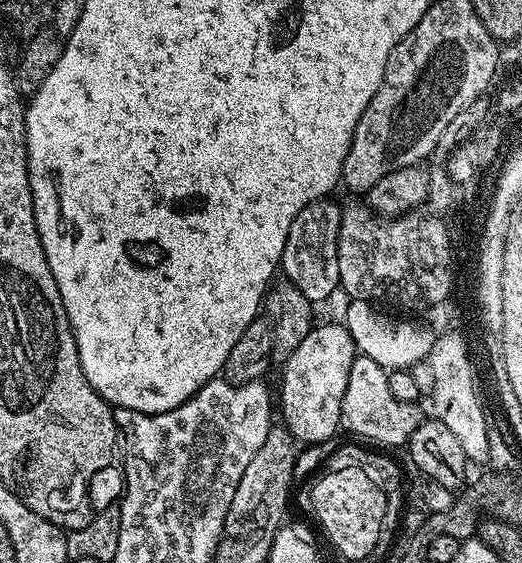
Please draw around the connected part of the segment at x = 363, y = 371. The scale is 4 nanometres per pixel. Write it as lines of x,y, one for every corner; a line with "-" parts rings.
356,356
349,368
348,383
340,404
339,425
343,430
356,434
356,439
368,438
383,446
406,447
409,436
418,428
421,421
418,405
415,402
402,402
395,399
385,381
385,371
373,360

